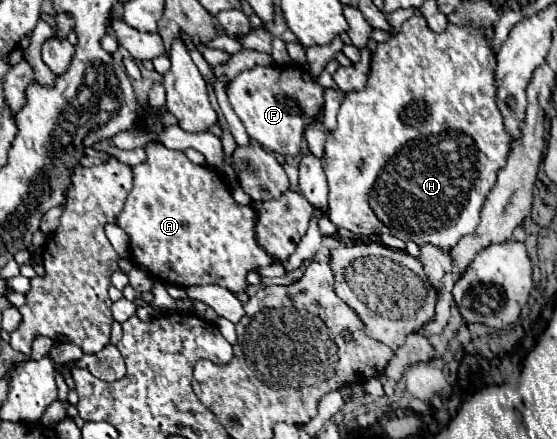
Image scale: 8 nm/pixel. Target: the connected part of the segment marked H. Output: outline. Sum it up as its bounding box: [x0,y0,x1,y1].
[323,17,511,249]

